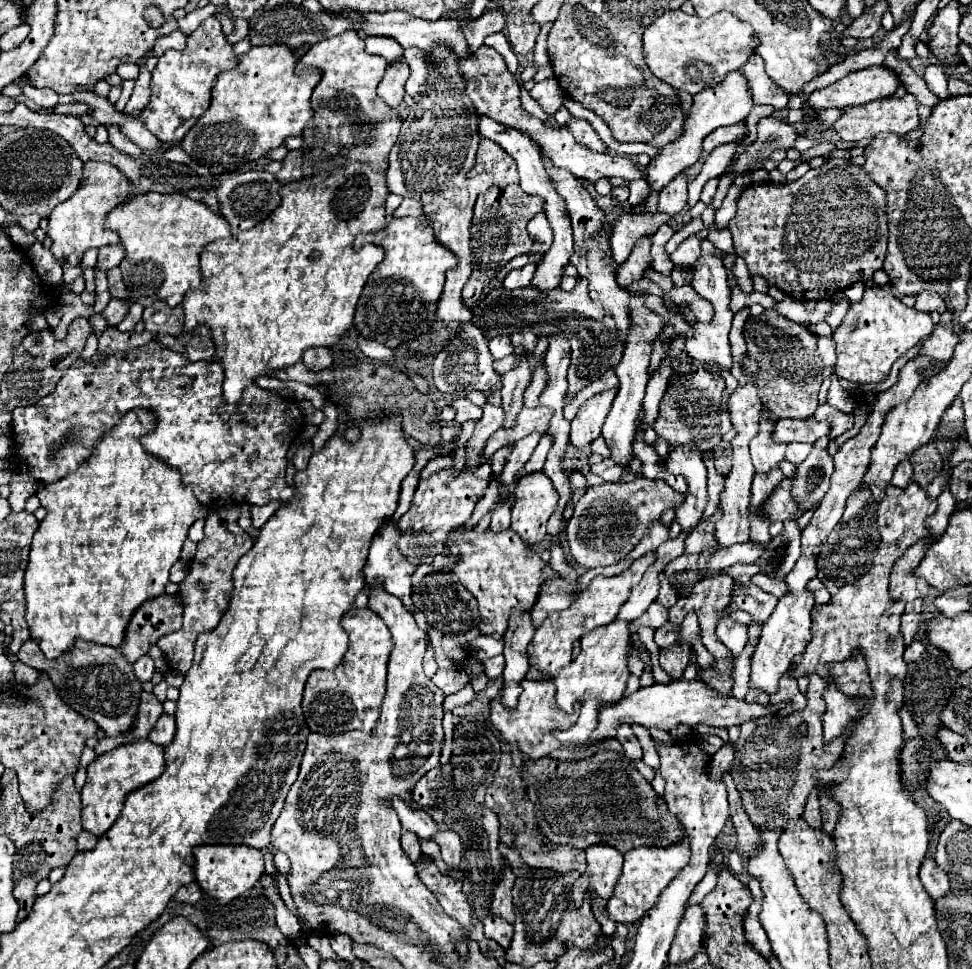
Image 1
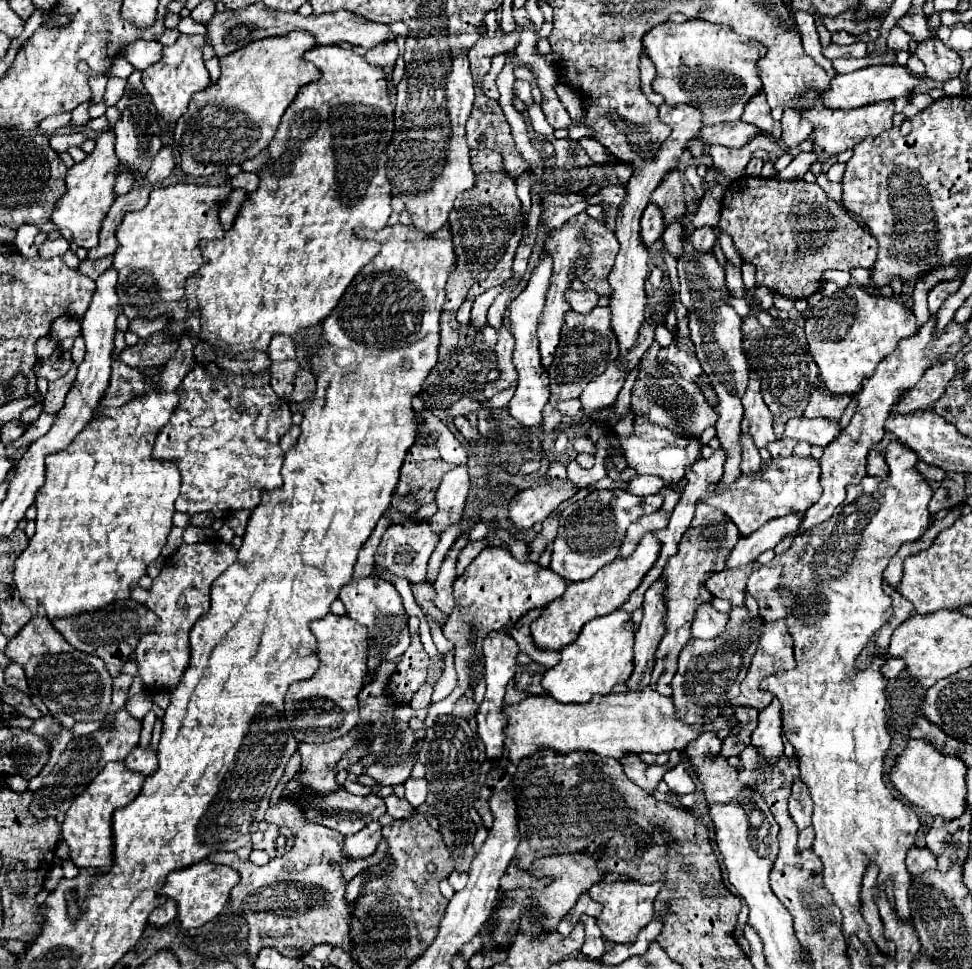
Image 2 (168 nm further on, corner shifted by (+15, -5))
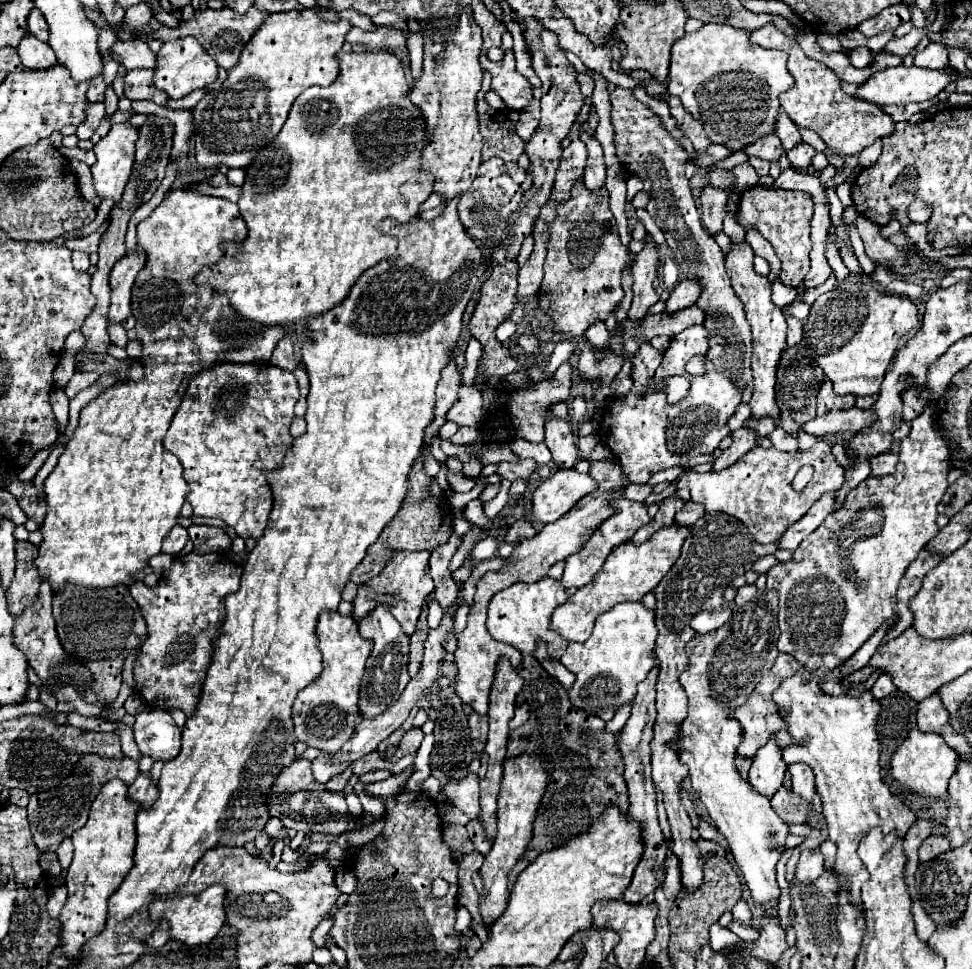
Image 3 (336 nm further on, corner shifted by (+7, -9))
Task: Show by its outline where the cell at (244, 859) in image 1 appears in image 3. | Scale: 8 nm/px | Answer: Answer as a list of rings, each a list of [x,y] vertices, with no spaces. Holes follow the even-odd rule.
[[[210,885],[208,889],[204,889],[198,895],[172,895],[172,897],[154,899],[152,905],[148,907],[148,911],[150,911],[152,919],[160,919],[160,915],[164,919],[168,919],[172,939],[182,941],[184,945],[190,945],[190,947],[206,945],[216,937],[216,933],[222,929],[222,925],[226,921],[226,911],[224,911],[226,893],[228,893],[228,889],[224,889],[224,885]]]

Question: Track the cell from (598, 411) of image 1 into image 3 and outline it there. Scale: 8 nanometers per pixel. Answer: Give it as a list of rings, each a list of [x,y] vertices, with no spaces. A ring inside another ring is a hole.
[[[690,279],[678,283],[678,285],[672,289],[672,293],[670,293],[668,301],[666,301],[664,313],[676,313],[676,311],[680,311],[682,307],[694,305],[696,299],[698,299],[698,295],[700,295],[700,289],[702,289],[702,287],[700,287],[696,281],[690,281]]]

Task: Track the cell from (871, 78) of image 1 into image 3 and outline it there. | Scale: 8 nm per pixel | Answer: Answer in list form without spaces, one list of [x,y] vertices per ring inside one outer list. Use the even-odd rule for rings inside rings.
[[[894,67],[894,69],[884,69],[874,73],[868,81],[864,81],[858,89],[856,89],[856,99],[862,101],[870,101],[876,105],[906,105],[906,103],[922,103],[928,99],[934,99],[952,79],[950,73],[946,73],[944,69],[940,71],[930,71],[930,69],[920,69],[920,67]]]

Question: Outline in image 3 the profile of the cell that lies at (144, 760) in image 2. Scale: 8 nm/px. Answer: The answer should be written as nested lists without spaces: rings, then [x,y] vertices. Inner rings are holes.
[[[140,773],[136,781],[128,787],[128,795],[140,805],[152,805],[158,797],[158,785],[150,779],[150,773]]]

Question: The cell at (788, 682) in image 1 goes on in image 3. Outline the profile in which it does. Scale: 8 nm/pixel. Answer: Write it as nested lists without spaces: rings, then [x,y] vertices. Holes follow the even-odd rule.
[[[768,741],[768,745],[758,749],[748,773],[748,781],[758,793],[772,797],[782,785],[786,767],[788,765],[782,759],[782,749],[776,745],[776,741]]]

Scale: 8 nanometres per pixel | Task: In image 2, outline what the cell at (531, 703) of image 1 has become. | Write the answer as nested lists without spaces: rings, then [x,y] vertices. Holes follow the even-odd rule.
[[[644,689],[640,693],[610,693],[596,695],[584,705],[564,705],[552,697],[530,695],[522,703],[506,706],[507,721],[504,730],[504,749],[510,753],[510,761],[518,763],[542,747],[552,747],[556,751],[592,751],[602,757],[620,759],[628,753],[670,753],[682,751],[690,741],[696,739],[700,729],[720,731],[734,727],[734,719],[718,717],[706,725],[686,725],[674,717],[674,705],[670,697],[656,693],[654,689]]]

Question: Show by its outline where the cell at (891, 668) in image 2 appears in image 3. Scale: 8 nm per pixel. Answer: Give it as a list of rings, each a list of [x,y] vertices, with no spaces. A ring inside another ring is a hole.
[[[882,673],[882,675],[876,679],[874,687],[872,687],[872,695],[874,695],[876,699],[884,699],[884,697],[890,695],[894,689],[896,689],[896,687],[894,687],[894,683],[892,683],[892,677],[888,677],[886,673]]]

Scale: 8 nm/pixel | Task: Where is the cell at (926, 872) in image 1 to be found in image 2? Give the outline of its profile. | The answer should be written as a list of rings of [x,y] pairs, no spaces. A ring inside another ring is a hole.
[[[912,847],[906,853],[906,867],[910,871],[910,875],[920,875],[926,869],[936,869],[936,857],[930,849],[920,849],[920,847]]]

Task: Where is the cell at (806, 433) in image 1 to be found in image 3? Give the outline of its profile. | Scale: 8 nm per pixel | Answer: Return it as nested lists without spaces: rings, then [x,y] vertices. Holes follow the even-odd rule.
[[[852,407],[848,411],[830,411],[822,417],[814,417],[812,421],[808,421],[802,429],[818,439],[826,437],[826,435],[842,435],[842,433],[858,433],[862,429],[868,429],[874,421],[874,413],[862,411],[858,407]]]

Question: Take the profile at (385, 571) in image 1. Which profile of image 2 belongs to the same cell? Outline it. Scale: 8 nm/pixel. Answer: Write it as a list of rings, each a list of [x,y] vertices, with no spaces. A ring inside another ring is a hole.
[[[368,575],[364,579],[350,581],[348,585],[344,585],[344,589],[340,589],[340,601],[344,603],[346,615],[350,619],[368,627],[368,673],[366,673],[366,681],[370,683],[376,677],[374,669],[380,667],[380,663],[392,661],[408,649],[408,645],[410,645],[408,623],[406,623],[408,615],[402,607],[402,599],[398,595],[396,587],[388,581],[382,581],[376,575]]]

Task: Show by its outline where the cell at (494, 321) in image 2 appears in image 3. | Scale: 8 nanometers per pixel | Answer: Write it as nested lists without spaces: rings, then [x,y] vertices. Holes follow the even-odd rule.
[[[532,236],[527,237],[522,245],[520,253],[517,257],[519,267],[524,266],[526,261],[529,259],[534,248],[534,239]]]

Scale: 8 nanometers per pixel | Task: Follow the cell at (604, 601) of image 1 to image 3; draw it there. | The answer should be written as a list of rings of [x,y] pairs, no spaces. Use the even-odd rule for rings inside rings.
[[[670,525],[670,527],[656,531],[648,541],[644,541],[638,547],[632,543],[618,545],[614,549],[614,553],[610,553],[610,557],[606,559],[606,565],[596,573],[594,581],[580,587],[572,597],[568,597],[568,601],[564,605],[556,607],[556,611],[552,613],[550,629],[556,631],[558,635],[562,635],[566,641],[584,643],[590,637],[598,615],[606,613],[616,603],[640,601],[646,593],[650,593],[662,581],[662,577],[676,563],[676,559],[680,555],[680,547],[688,535],[690,535],[688,527]]]

